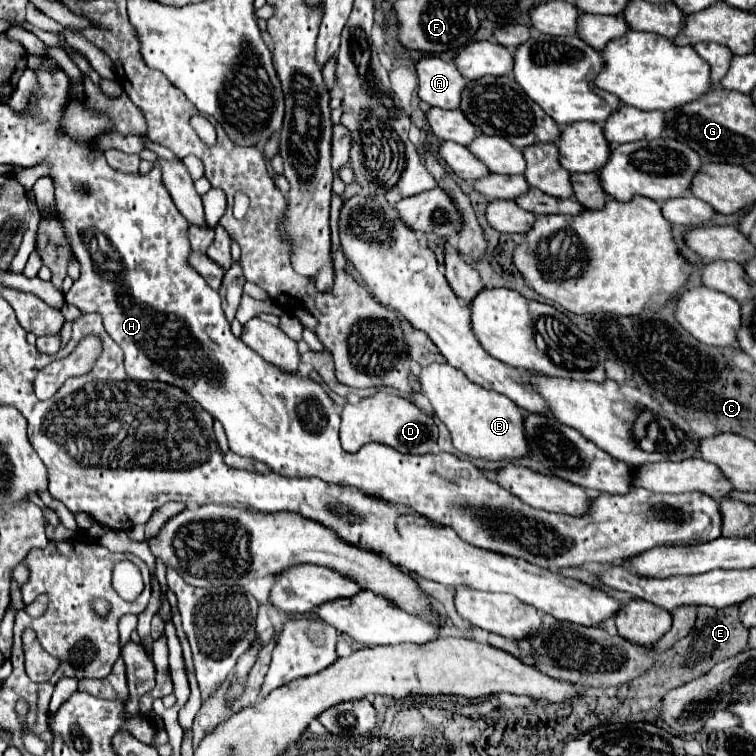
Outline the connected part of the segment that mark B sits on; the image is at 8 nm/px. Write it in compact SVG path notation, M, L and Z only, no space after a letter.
M432 363L418 373L422 393L430 399L436 417L448 427L454 447L476 459L520 459L530 453L524 433L524 413L504 395L472 383L460 369L448 363Z

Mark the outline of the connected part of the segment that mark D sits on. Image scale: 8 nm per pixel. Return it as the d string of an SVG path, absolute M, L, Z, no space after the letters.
M384 391L364 397L356 405L344 405L340 419L340 443L348 453L356 453L366 443L384 443L400 453L424 455L430 453L438 439L438 427L432 417L424 415L412 401Z

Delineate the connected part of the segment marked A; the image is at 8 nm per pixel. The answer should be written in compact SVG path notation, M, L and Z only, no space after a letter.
M428 55L414 63L418 75L418 97L426 105L442 109L458 109L460 93L466 87L466 79L460 75L454 63L446 63L440 57Z

